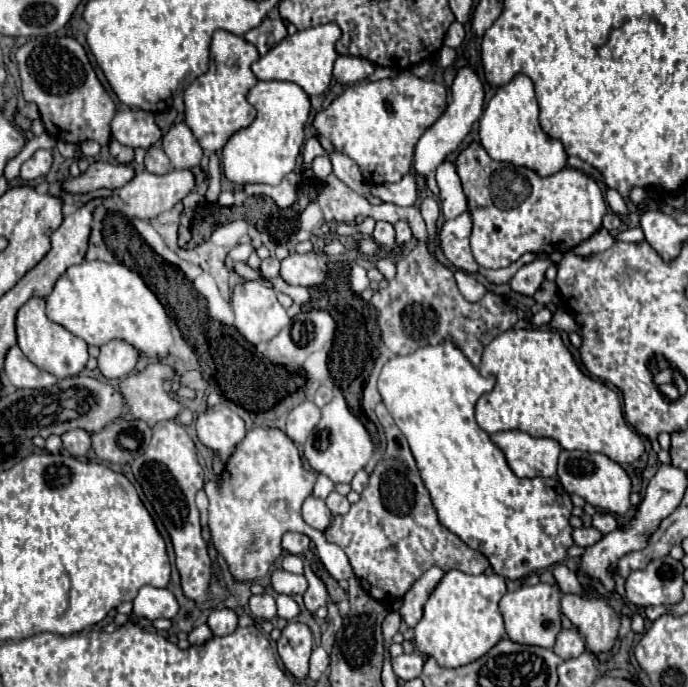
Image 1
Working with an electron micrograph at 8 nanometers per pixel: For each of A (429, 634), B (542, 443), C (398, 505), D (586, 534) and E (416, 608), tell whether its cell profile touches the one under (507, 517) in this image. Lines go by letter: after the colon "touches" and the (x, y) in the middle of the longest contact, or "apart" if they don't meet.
A: touches (501, 576)
B: touches (512, 469)
C: touches (428, 490)
D: touches (571, 536)
E: apart

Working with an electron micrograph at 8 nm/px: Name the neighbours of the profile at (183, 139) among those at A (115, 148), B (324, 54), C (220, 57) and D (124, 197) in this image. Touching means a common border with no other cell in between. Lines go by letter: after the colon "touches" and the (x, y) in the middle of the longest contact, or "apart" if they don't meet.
A: apart
B: apart
C: touches (194, 135)
D: touches (181, 169)

